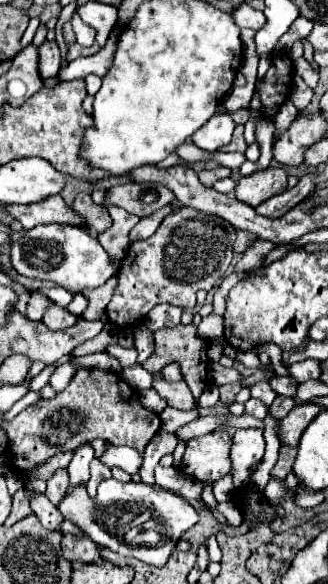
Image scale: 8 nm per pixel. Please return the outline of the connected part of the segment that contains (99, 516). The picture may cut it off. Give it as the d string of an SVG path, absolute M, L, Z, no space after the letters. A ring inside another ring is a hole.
M106 479L100 483L98 487L98 497L92 501L86 493L84 487L76 487L68 491L68 495L62 499L62 503L58 505L58 509L62 511L62 515L70 515L72 521L100 547L108 547L110 551L122 555L122 557L134 557L142 563L154 565L154 567L164 567L164 563L168 561L172 549L176 547L176 541L200 521L198 511L180 495L160 489L156 485L146 485L146 483L120 483L116 479ZM134 503L140 507L146 507L150 511L158 513L158 523L164 527L166 535L162 535L160 543L156 547L146 547L146 545L130 545L126 543L122 537L126 537L126 533L134 527L132 523L136 521L134 517Z

